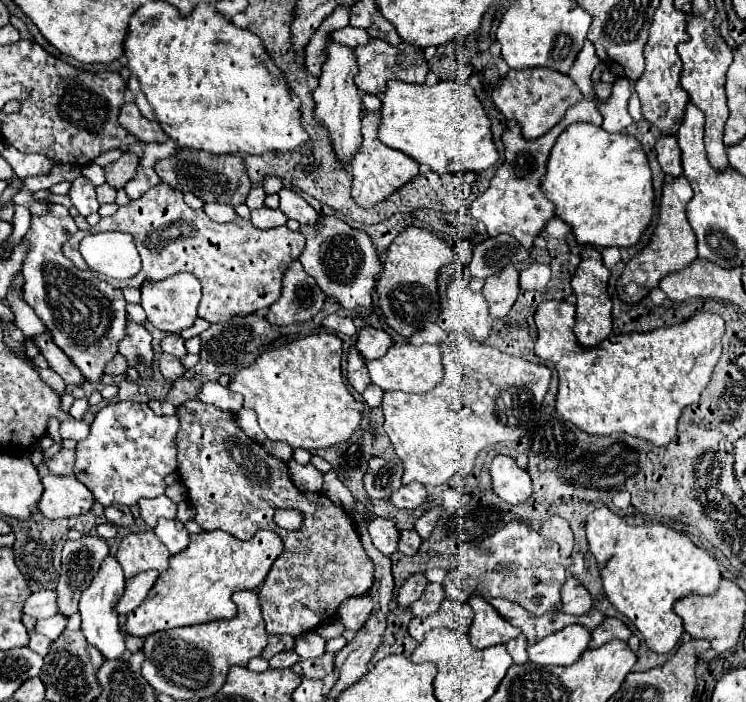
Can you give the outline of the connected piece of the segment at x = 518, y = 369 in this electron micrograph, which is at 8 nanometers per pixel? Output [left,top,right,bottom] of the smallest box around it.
[383,333,549,485]

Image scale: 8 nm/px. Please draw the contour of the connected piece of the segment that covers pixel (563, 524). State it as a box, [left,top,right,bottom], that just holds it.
[539,515,573,559]

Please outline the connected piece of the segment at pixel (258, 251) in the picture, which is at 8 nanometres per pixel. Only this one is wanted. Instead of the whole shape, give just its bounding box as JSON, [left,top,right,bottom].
[89,183,305,323]

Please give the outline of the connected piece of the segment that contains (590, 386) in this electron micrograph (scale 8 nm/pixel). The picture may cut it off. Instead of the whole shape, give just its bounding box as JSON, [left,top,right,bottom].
[535,301,725,445]

